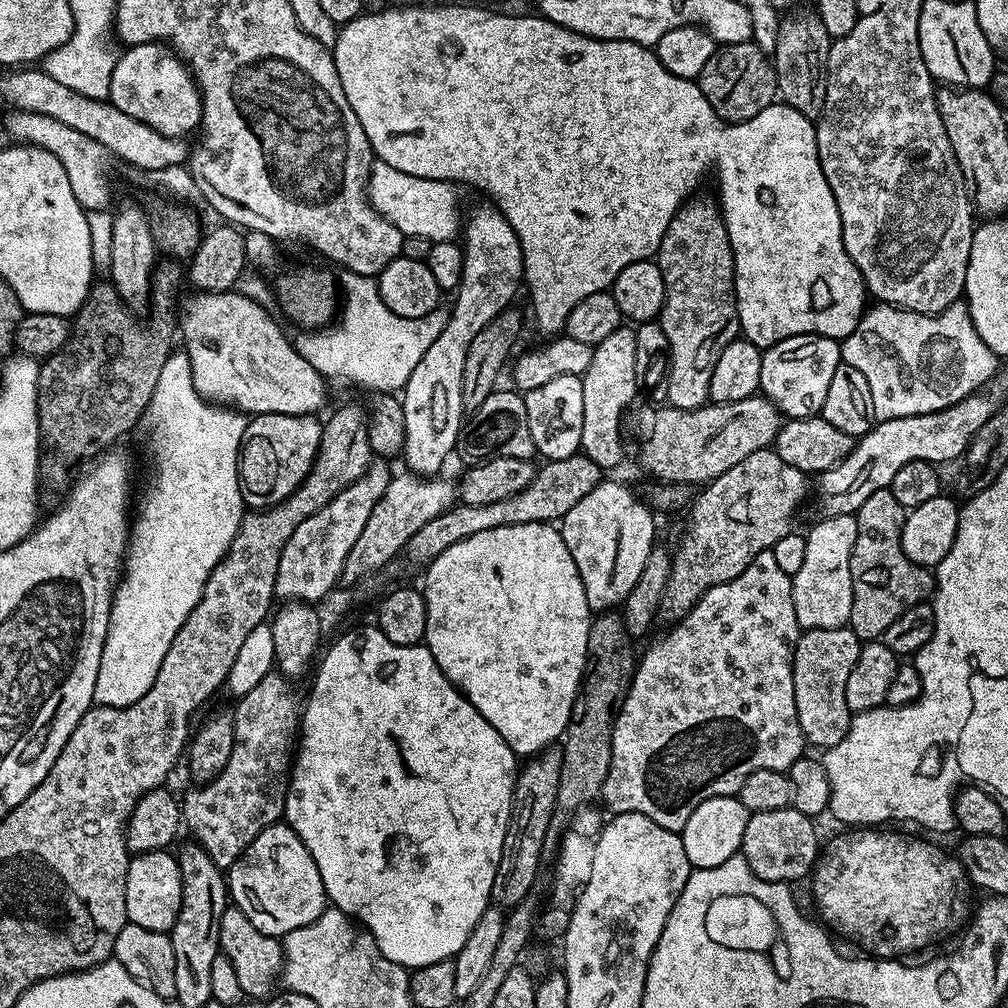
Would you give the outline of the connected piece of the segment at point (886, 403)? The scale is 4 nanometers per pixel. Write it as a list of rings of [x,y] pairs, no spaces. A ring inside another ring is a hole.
[[[876,302],[873,305],[861,316],[855,330],[843,337],[840,354],[843,363],[854,366],[854,370],[859,370],[865,376],[877,421],[906,418],[914,414],[934,414],[946,406],[957,404],[971,392],[979,392],[997,375],[998,358],[990,346],[978,338],[978,330],[974,330],[967,303],[954,303],[937,316],[918,314],[896,308],[893,304]]]

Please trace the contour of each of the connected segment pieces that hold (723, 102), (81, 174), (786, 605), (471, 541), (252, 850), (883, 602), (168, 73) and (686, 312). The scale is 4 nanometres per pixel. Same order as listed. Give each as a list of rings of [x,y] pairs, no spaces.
[[[752,41],[719,45],[696,81],[714,112],[729,124],[754,118],[766,106],[775,103],[779,93],[773,61]]]
[[[13,109],[7,113],[6,130],[17,143],[34,144],[54,154],[63,169],[66,170],[70,181],[70,188],[79,204],[87,212],[104,209],[110,202],[110,186],[106,174],[110,154],[97,142],[96,139],[88,138],[78,130],[63,125],[57,119],[49,115],[36,114],[22,109]]]
[[[771,550],[758,553],[734,578],[725,584],[714,586],[702,594],[702,598],[679,622],[673,623],[665,636],[660,636],[639,657],[636,672],[632,676],[632,684],[628,687],[626,698],[622,702],[614,722],[614,738],[610,754],[610,770],[606,774],[602,800],[613,809],[613,813],[637,812],[671,832],[681,833],[686,826],[690,814],[702,802],[715,796],[736,796],[742,782],[754,774],[754,770],[778,770],[787,772],[788,767],[799,760],[806,752],[806,741],[802,734],[802,726],[798,726],[798,714],[794,702],[794,678],[792,677],[792,651],[796,649],[796,641],[802,631],[798,618],[794,614],[794,598],[792,597],[792,577],[777,565],[777,559]]]
[[[519,524],[518,526],[498,526],[494,530],[482,530],[482,534],[474,534],[438,554],[438,558],[427,565],[422,583],[424,601],[426,602],[426,630],[423,643],[434,654],[434,662],[446,674],[450,683],[463,692],[467,700],[477,708],[502,734],[505,742],[520,758],[531,758],[555,745],[568,728],[568,719],[576,701],[576,691],[584,674],[584,659],[586,658],[586,642],[588,641],[588,626],[590,609],[586,602],[586,590],[582,586],[582,578],[578,574],[578,566],[574,566],[574,558],[570,558],[570,550],[566,550],[566,542],[560,537],[559,527],[552,524]]]
[[[277,822],[262,830],[226,872],[231,903],[262,930],[262,934],[284,937],[290,930],[313,924],[324,913],[326,897],[318,866],[287,823]]]
[[[891,488],[874,490],[854,513],[858,522],[858,538],[850,554],[852,605],[847,627],[861,642],[879,640],[886,626],[894,622],[915,604],[925,603],[933,595],[934,576],[927,568],[910,562],[902,550],[902,526],[906,510],[894,498]]]
[[[163,43],[134,44],[119,53],[107,99],[118,110],[146,122],[163,136],[187,137],[201,127],[200,116],[204,107],[200,101],[200,90],[188,65]]]
[[[697,195],[683,206],[677,207],[668,233],[658,249],[658,263],[664,279],[664,309],[658,322],[668,339],[667,403],[673,408],[703,408],[709,399],[710,378],[714,366],[732,340],[740,332],[740,319],[736,309],[736,254],[730,246],[728,231],[721,209],[706,197]]]

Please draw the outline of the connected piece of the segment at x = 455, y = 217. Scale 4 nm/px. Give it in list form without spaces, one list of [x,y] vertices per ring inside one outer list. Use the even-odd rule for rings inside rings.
[[[373,163],[372,172],[368,175],[368,200],[382,214],[385,220],[394,222],[403,236],[417,236],[437,240],[452,240],[461,231],[462,212],[456,205],[457,185],[446,180],[431,180],[430,178],[414,178],[414,174],[402,174],[402,170],[394,170],[389,164]]]

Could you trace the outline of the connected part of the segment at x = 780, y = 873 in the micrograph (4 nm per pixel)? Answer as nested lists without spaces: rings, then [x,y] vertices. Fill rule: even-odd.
[[[793,807],[751,813],[739,851],[746,858],[752,873],[766,882],[788,884],[802,879],[804,875],[805,879],[815,869],[818,859],[812,817]]]

